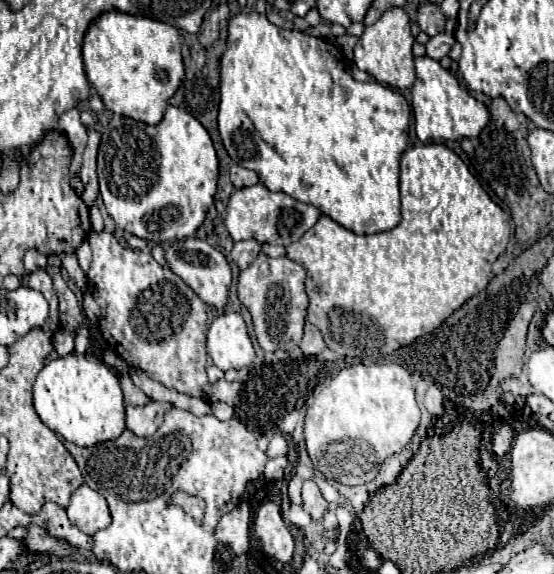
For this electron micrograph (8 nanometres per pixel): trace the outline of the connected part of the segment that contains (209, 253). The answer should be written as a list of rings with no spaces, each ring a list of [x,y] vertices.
[[[197,237],[165,243],[163,253],[165,253],[165,259],[169,263],[169,269],[175,275],[179,275],[207,305],[213,305],[217,309],[225,307],[229,287],[231,287],[231,269],[229,269],[227,259],[223,257],[223,253],[219,253],[207,241],[201,241]]]

